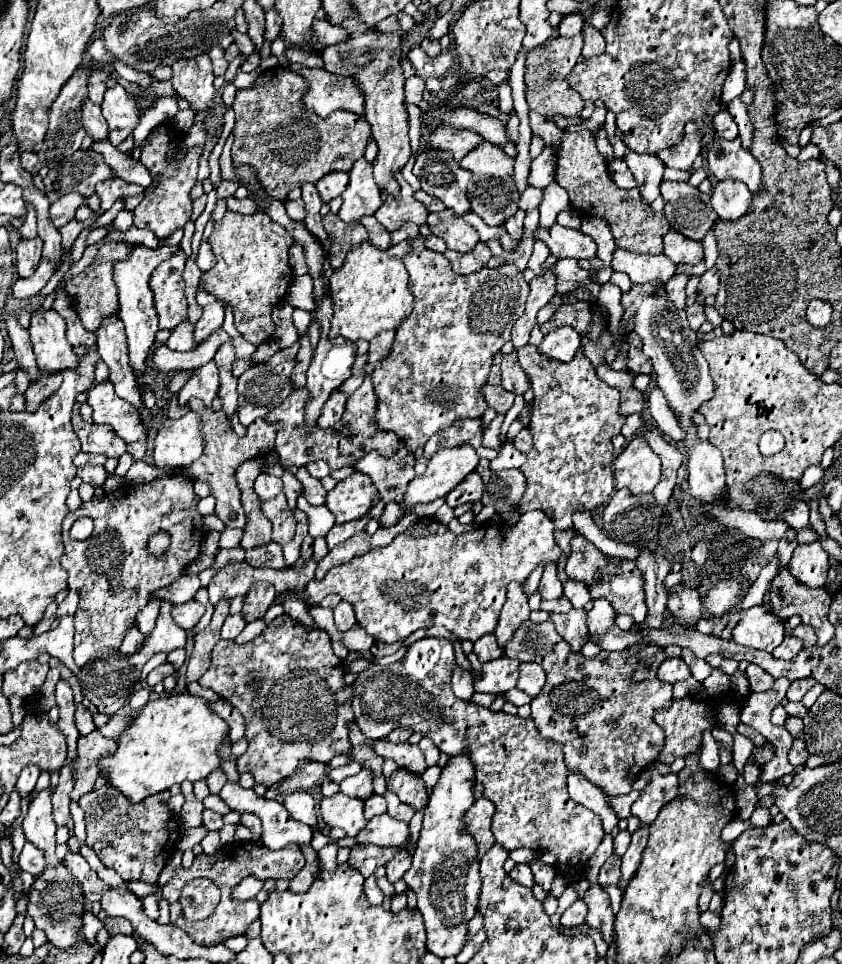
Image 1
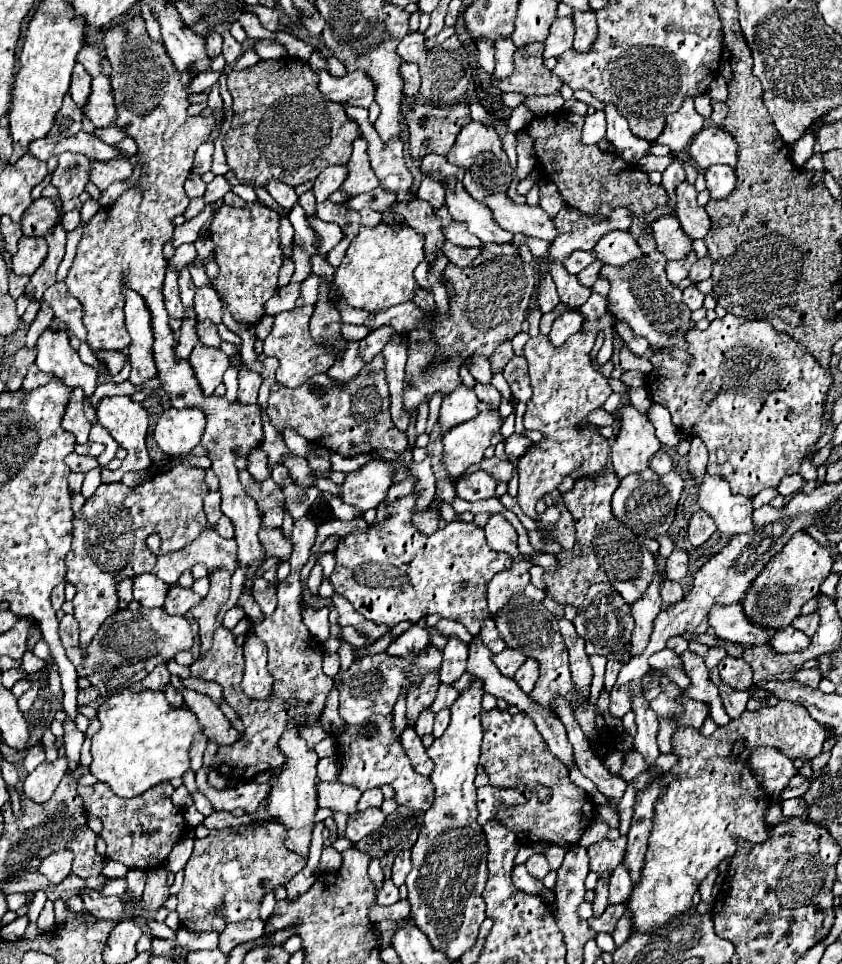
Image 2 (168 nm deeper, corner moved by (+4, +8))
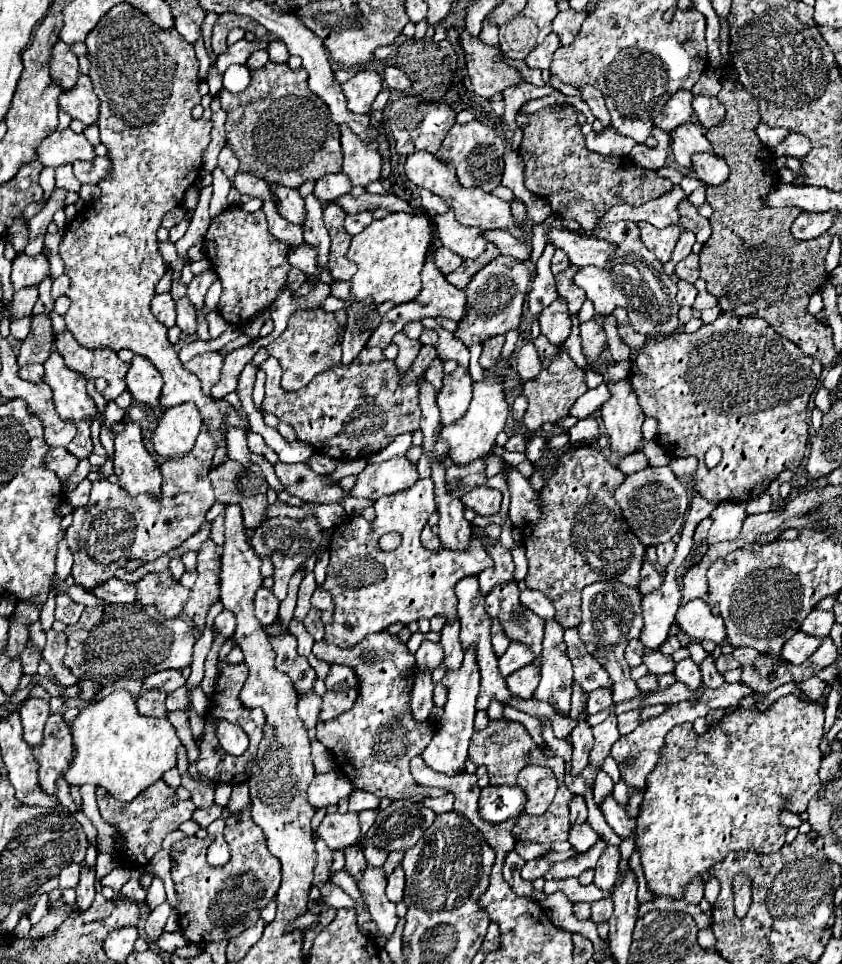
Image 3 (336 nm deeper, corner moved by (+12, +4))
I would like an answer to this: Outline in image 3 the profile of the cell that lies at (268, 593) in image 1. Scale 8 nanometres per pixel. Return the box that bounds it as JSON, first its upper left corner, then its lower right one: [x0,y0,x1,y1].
[254,588,278,626]

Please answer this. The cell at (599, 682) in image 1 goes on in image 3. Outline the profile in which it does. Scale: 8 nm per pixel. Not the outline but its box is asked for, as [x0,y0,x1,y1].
[486,580,544,666]

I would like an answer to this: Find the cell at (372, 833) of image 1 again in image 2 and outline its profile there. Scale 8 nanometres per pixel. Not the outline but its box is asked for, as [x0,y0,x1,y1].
[346,808,386,844]

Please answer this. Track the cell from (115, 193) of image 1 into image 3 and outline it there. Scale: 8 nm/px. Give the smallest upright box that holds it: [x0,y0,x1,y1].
[72,158,112,184]

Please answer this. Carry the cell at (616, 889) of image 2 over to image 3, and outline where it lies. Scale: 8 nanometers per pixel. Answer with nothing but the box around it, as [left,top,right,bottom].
[590,896,612,924]

